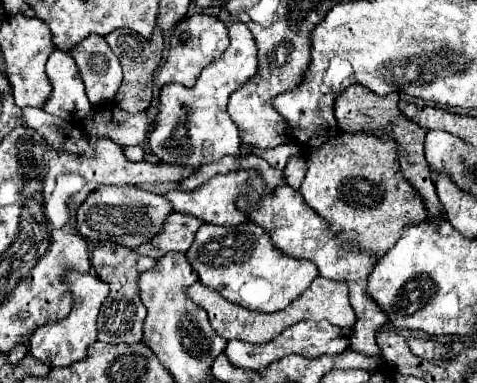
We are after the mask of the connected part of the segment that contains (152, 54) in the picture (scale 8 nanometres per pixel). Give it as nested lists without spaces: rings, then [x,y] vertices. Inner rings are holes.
[[[119,28],[111,34],[107,34],[105,42],[119,56],[121,66],[123,66],[123,82],[121,82],[121,88],[117,90],[117,94],[115,94],[115,104],[129,114],[137,114],[137,112],[147,110],[149,104],[151,104],[151,98],[153,98],[153,72],[161,64],[161,54],[163,54],[163,34],[161,34],[161,30],[155,30],[151,40],[143,40],[143,36],[139,36],[137,32]]]

